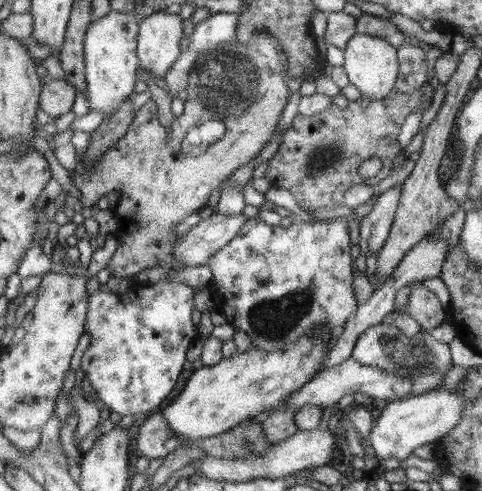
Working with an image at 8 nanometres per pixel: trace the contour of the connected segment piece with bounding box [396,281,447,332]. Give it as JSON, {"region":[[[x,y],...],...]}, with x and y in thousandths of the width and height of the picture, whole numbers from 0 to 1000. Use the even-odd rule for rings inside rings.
{"region":[[[876,572],[857,574],[851,582],[849,609],[836,635],[822,633],[853,644],[880,674],[892,676],[919,658],[927,629],[913,621],[913,613],[900,595],[876,580]]]}

